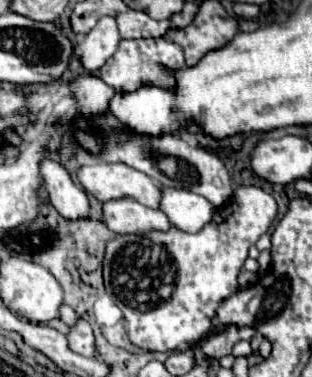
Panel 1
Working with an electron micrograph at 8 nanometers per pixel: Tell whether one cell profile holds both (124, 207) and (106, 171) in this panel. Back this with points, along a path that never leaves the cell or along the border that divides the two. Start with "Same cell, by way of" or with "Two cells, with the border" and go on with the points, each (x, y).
Two cells, with the border (103, 203), (109, 202), (109, 200), (118, 200), (119, 198), (133, 198), (133, 200), (137, 200), (143, 206), (160, 209)

